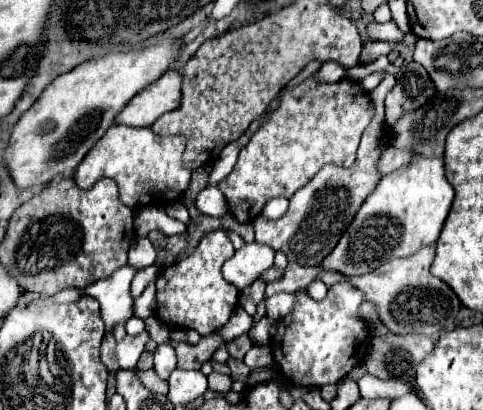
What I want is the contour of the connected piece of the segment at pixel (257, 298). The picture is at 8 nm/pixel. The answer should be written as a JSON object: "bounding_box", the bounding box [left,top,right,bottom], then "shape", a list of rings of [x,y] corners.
{"bounding_box":[250,279,267,304],"shape":[[[257,279],[254,281],[250,285],[250,299],[256,304],[259,304],[264,298],[266,286],[267,283],[262,279]]]}

